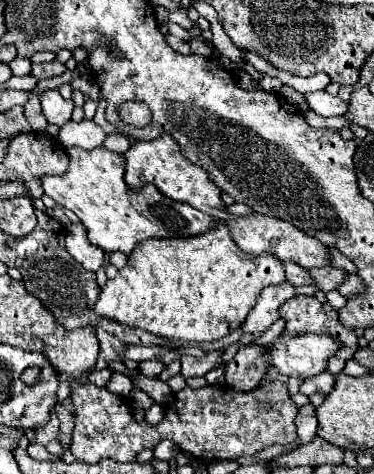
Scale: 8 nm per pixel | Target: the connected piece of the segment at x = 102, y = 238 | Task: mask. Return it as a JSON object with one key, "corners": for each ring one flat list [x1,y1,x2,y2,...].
{"corners":[[103,146,93,150,67,148,67,154,71,158,69,170,63,176,43,176,43,188,61,208,69,208,79,216,93,246,129,256,139,242,149,238,189,238,213,230,215,220,211,216,163,196,153,184,131,192,123,180,125,160,121,154,113,154]]}

